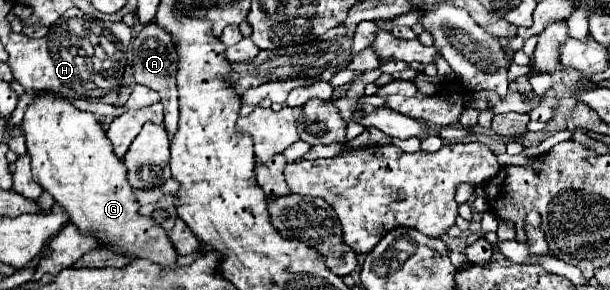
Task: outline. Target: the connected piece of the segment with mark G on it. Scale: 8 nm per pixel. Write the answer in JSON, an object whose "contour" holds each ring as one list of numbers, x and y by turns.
{"contour":[[40,91,24,113,22,131,32,157,34,181,70,213,70,223,76,223,82,233,100,235,106,247,126,257,142,257,166,269,176,267,176,251,166,231,152,217,138,215,140,205,126,181,124,163,112,153,96,115,80,111,62,95]]}

